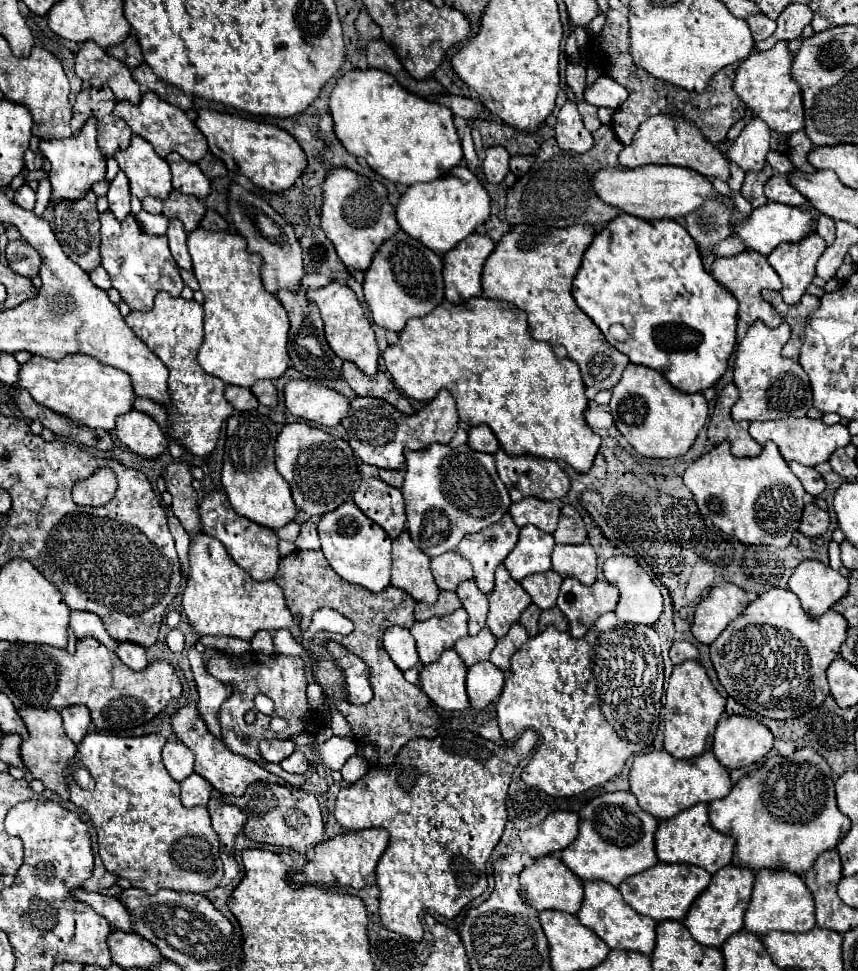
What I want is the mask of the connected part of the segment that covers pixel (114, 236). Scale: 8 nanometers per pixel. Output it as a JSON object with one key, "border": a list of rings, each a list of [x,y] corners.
{"border":[[[112,211],[100,213],[100,223],[102,223],[100,227],[102,267],[108,271],[112,287],[118,289],[118,293],[130,305],[130,309],[150,311],[158,291],[168,291],[174,297],[180,295],[184,281],[178,273],[176,261],[170,255],[166,235],[148,235],[138,227],[132,215],[128,215],[124,221],[118,221]]]}

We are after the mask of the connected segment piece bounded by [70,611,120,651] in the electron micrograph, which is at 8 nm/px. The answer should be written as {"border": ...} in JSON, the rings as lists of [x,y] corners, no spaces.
{"border":[[[72,611],[70,613],[70,627],[72,631],[76,633],[78,639],[84,639],[84,637],[94,637],[98,639],[100,643],[104,643],[110,651],[116,651],[120,647],[120,641],[112,639],[106,631],[104,631],[104,625],[100,623],[100,617],[98,615],[92,615],[88,611]]]}

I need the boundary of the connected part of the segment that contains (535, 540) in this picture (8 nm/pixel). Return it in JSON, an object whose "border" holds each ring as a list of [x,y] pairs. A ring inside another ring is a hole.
{"border":[[[524,525],[520,529],[520,539],[516,547],[504,559],[504,565],[510,571],[512,579],[522,581],[526,575],[548,571],[554,545],[556,543],[550,533],[544,533],[534,525]]]}

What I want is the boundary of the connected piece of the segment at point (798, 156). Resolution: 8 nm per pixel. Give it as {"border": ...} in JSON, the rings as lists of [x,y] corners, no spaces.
{"border":[[[800,129],[800,131],[796,131],[796,133],[792,133],[790,135],[790,139],[788,139],[788,157],[796,163],[796,167],[800,169],[800,171],[804,171],[804,173],[814,173],[816,169],[808,163],[808,153],[814,149],[814,145],[812,145],[812,141],[808,139],[808,135],[806,135],[806,131],[804,129]]]}

